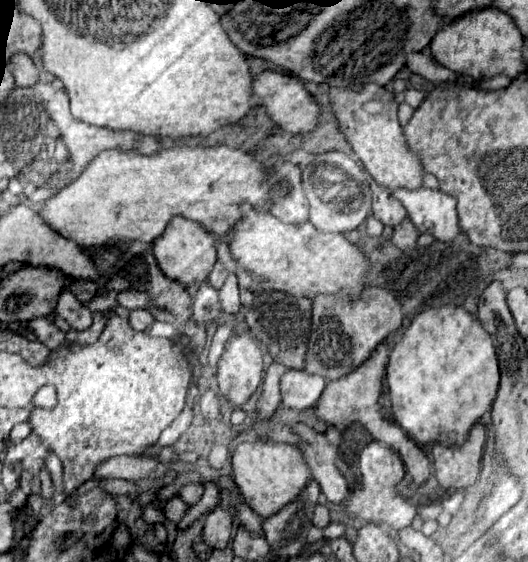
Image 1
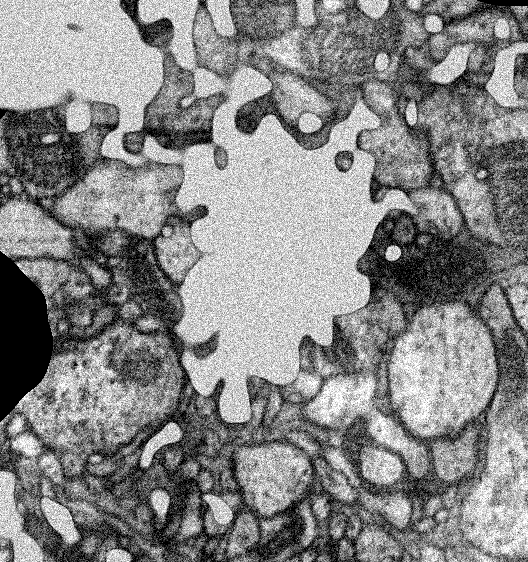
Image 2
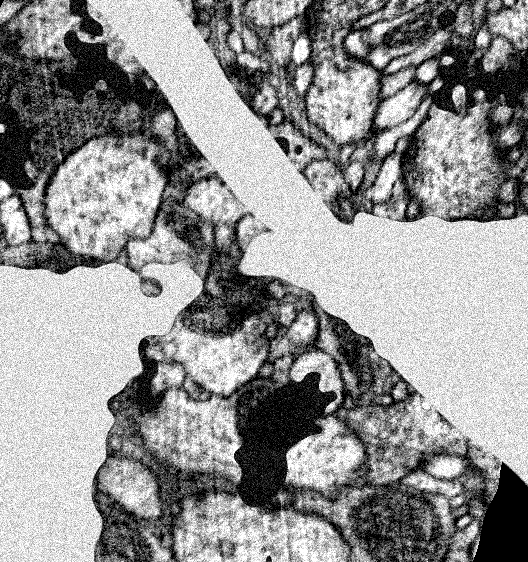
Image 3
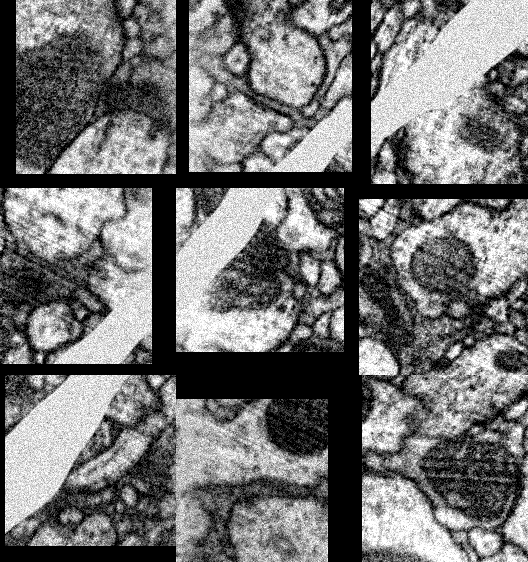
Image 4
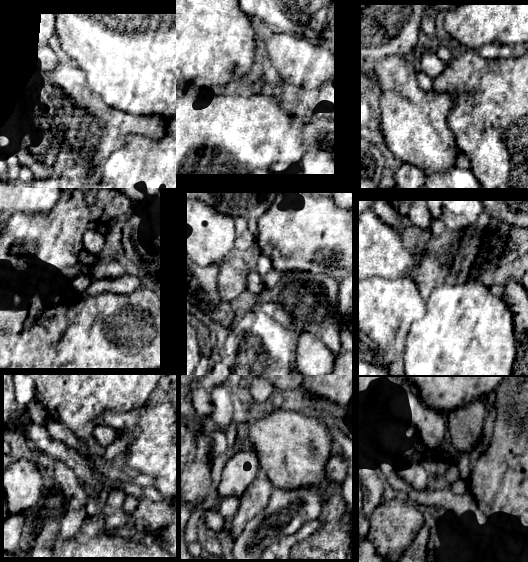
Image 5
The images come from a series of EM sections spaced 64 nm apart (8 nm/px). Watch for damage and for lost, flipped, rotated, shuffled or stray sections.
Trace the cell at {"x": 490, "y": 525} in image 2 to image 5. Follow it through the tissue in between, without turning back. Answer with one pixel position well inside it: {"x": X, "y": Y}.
{"x": 524, "y": 484}

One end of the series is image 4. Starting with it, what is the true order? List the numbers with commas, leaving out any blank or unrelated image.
4, 3, 5, 2, 1

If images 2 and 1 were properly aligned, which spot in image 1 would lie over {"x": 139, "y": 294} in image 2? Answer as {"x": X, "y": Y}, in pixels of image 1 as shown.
{"x": 141, "y": 299}

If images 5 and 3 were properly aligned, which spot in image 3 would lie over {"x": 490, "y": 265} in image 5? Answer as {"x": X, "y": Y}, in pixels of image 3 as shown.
{"x": 57, "y": 260}

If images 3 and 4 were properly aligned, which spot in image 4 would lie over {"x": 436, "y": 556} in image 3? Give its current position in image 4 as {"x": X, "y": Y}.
{"x": 521, "y": 491}

